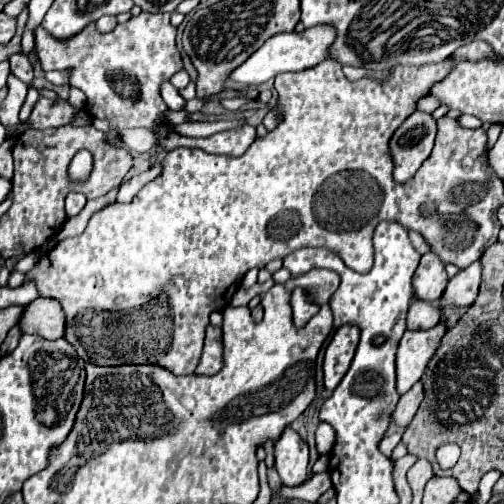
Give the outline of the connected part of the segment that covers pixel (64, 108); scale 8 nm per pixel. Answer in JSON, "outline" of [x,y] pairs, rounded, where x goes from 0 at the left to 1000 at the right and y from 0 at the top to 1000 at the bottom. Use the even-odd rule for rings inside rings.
{"outline":[[[75,194],[71,210],[63,214],[60,234],[48,242],[56,258],[83,258],[95,250],[127,250],[139,246],[147,226],[147,214],[131,198],[95,198],[95,194]]]}

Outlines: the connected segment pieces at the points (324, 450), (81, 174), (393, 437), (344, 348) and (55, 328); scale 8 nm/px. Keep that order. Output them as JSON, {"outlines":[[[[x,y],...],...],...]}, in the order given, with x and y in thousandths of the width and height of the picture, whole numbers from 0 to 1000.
{"outlines":[[[[639,837],[631,845],[631,853],[627,853],[627,885],[631,885],[631,897],[635,901],[651,901],[659,893],[663,877],[667,877],[667,857],[647,837]]],[[[163,296],[147,308],[137,327],[137,351],[143,359],[163,361],[177,351],[179,341],[181,337],[177,337],[177,300]]],[[[786,857],[786,861],[774,861],[774,865],[762,865],[758,877],[754,877],[754,897],[774,909],[778,893],[782,893],[782,885],[786,885],[790,877],[794,877],[794,861],[790,861],[790,857]]],[[[679,647],[663,659],[647,702],[643,702],[643,766],[647,774],[663,774],[683,742],[690,738],[690,726],[698,718],[702,694],[710,683],[710,651],[706,647]]],[[[71,591],[56,607],[36,639],[40,655],[52,663],[71,663],[91,675],[111,675],[127,667],[127,619],[107,591]]]]}

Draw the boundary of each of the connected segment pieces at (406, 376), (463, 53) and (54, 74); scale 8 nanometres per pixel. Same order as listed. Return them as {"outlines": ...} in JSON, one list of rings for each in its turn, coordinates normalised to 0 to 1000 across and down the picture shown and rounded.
{"outlines":[[[[869,643],[853,655],[833,655],[833,659],[813,659],[813,655],[802,659],[786,698],[790,782],[806,782],[833,754],[881,659],[885,659],[881,643]]],[[[933,83],[933,87],[917,91],[917,95],[909,95],[905,111],[909,115],[929,115],[929,119],[956,119],[964,111],[984,115],[984,107],[976,103],[976,95],[964,83]]],[[[103,139],[103,143],[91,143],[91,159],[103,163],[103,167],[135,167],[139,139]]]]}

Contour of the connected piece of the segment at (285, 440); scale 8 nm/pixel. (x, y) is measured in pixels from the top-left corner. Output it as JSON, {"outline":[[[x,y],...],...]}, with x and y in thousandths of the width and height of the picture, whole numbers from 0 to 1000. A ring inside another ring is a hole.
{"outline":[[[575,845],[544,877],[544,909],[548,933],[567,964],[599,960],[611,948],[611,881]]]}

